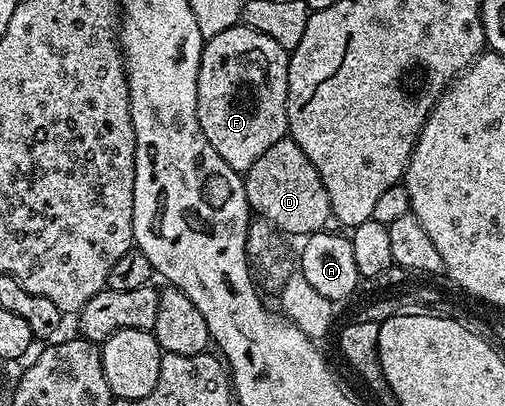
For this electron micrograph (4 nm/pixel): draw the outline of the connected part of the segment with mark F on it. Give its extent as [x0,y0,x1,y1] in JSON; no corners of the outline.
[198,26,290,174]

